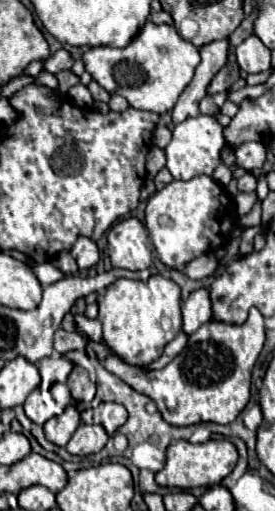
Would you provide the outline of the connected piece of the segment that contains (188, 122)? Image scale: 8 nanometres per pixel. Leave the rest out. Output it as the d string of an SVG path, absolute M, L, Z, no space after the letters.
M197 115L189 117L183 123L175 125L173 129L173 139L165 147L167 155L167 169L175 179L187 181L197 175L213 175L217 165L221 165L221 149L225 147L225 135L223 135L223 125L209 115Z

